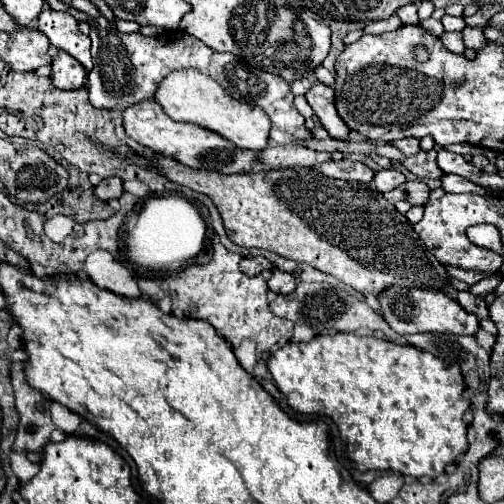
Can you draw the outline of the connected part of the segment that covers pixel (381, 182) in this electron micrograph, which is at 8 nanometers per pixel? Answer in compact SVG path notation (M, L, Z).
M380 169L374 175L374 183L376 183L378 191L382 191L382 193L400 187L404 181L406 181L406 177L398 169Z

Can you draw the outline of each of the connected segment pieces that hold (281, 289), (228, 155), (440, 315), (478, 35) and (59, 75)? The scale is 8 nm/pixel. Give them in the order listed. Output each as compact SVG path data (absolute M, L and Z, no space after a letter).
M274 269L272 277L268 279L268 287L270 287L270 291L274 291L278 295L288 295L296 289L296 279L294 279L294 275L290 275L286 271Z
M142 101L122 113L124 119L124 131L130 139L138 141L140 145L152 149L154 153L160 153L164 157L174 157L174 161L188 165L192 169L212 169L218 173L246 173L246 171L260 171L262 165L256 163L254 151L242 151L230 141L222 139L220 135L192 125L192 123L176 123L160 109L156 101Z
M388 287L380 295L382 315L388 321L388 325L400 333L400 335L412 335L412 333L454 333L454 335L476 335L480 329L478 317L466 313L458 301L450 299L448 295L440 291L428 291L428 289L406 289L406 287Z
M464 27L464 45L468 47L468 49L472 49L472 51L480 51L480 49L484 49L486 45L488 45L488 39L484 37L484 29L482 27Z
M60 51L52 61L50 79L58 89L80 89L86 85L86 69L74 57Z

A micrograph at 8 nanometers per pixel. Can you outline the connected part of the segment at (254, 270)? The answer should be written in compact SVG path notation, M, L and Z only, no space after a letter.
M246 257L246 259L242 259L242 263L240 263L240 271L242 273L246 273L246 275L258 275L258 273L262 273L262 271L272 271L274 269L274 265L266 259L266 257Z

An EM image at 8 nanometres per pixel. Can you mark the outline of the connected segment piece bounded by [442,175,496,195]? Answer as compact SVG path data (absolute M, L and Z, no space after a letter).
M444 175L442 177L442 189L444 193L478 193L478 195L496 195L496 191L482 189L480 185L474 185L466 181L460 175Z

